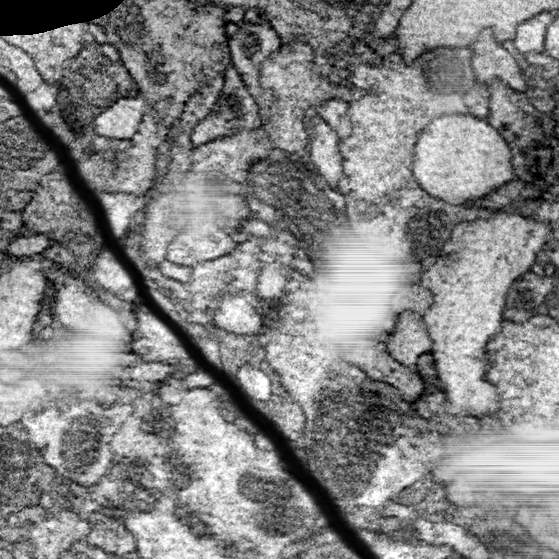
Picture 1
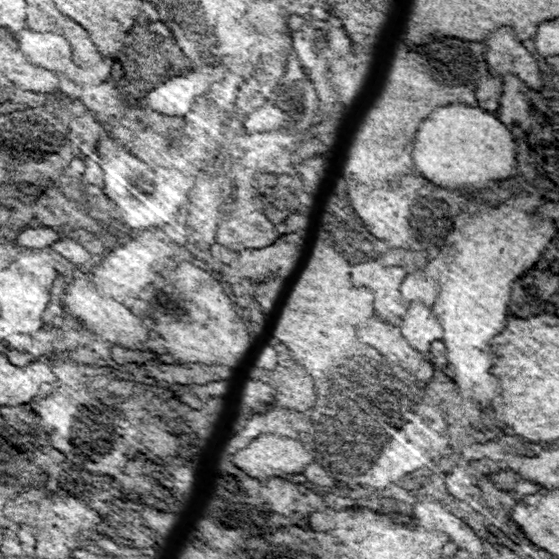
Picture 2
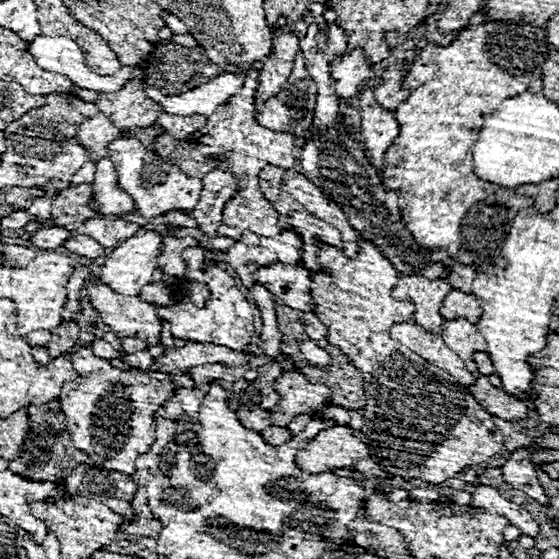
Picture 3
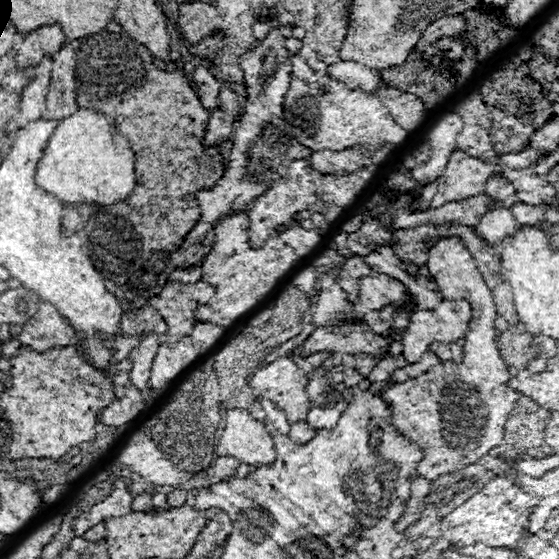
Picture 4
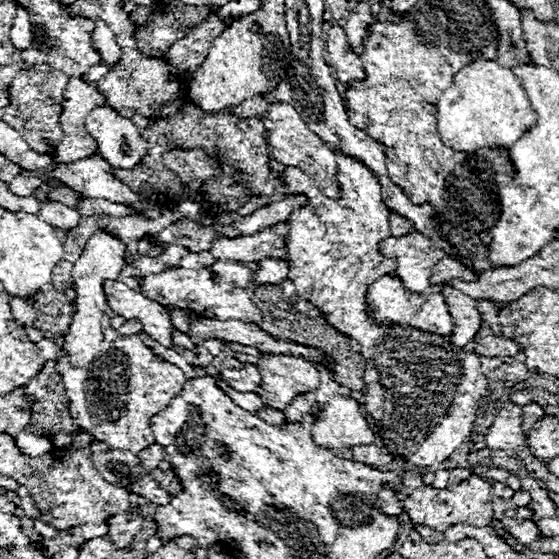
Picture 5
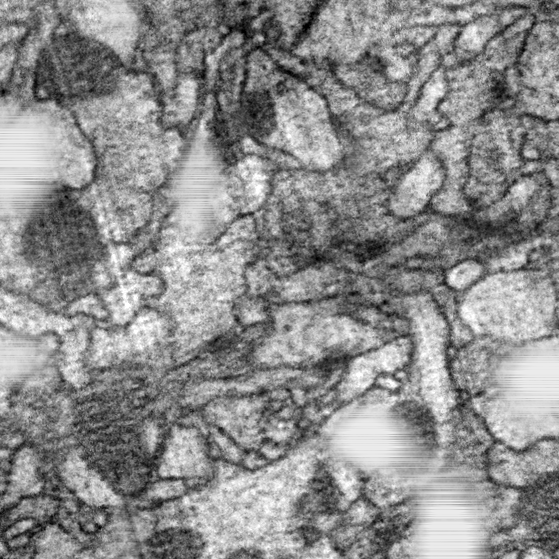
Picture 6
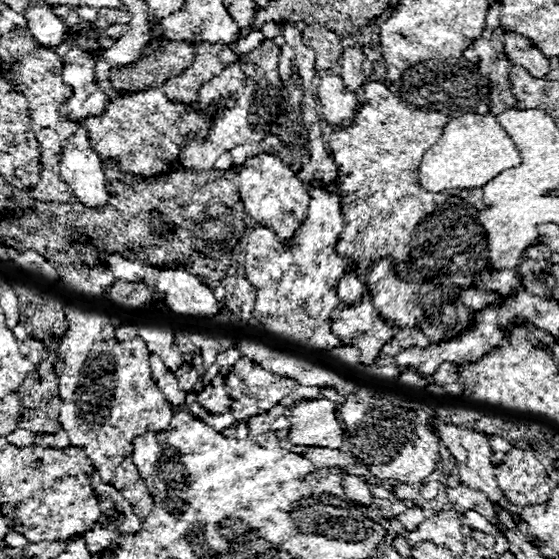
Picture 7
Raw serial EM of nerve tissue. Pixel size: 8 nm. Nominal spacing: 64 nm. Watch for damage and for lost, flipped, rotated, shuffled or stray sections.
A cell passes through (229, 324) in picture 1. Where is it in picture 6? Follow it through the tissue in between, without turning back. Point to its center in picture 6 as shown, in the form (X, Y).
(306, 286)

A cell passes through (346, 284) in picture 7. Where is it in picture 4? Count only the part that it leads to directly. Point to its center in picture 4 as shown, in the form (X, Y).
(192, 275)

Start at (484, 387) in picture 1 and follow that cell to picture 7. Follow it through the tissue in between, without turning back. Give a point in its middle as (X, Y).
(518, 202)

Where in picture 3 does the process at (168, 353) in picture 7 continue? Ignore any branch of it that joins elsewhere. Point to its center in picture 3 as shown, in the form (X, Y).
(129, 316)

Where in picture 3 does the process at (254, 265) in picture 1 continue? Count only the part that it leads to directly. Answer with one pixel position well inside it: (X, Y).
(252, 252)

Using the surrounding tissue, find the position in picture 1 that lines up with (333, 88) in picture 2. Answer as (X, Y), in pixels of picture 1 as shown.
(268, 91)

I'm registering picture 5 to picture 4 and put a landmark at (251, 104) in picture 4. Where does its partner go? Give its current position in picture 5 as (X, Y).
(317, 47)

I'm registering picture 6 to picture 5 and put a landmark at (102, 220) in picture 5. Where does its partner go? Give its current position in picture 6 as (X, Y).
(419, 275)

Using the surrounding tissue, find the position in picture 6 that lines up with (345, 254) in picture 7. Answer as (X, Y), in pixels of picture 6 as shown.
(163, 237)

